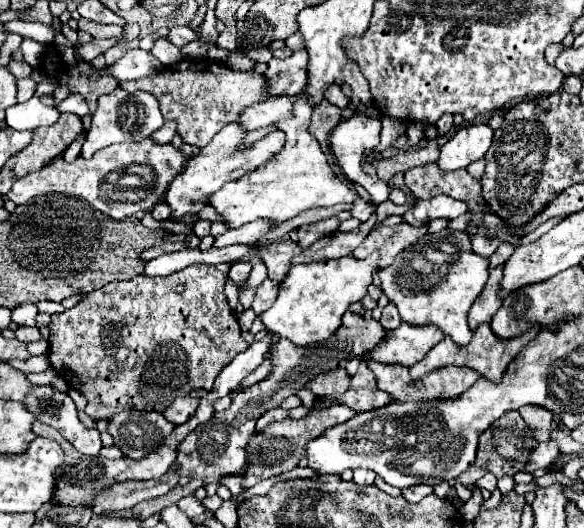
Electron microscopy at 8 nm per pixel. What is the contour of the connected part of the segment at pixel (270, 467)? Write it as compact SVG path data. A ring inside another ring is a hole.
M334 404L330 408L326 408L324 412L316 412L312 416L306 416L302 420L292 420L292 418L286 418L282 422L272 422L268 424L264 430L260 432L254 432L252 438L250 438L250 444L246 446L246 468L244 468L244 478L242 478L242 488L252 488L254 484L266 480L266 478L272 478L272 476L278 476L278 474L284 474L284 472L290 472L298 466L298 462L302 458L306 458L306 444L320 436L326 428L332 428L340 422L346 422L350 420L352 416L356 414L352 409L347 406L340 406L340 404Z

